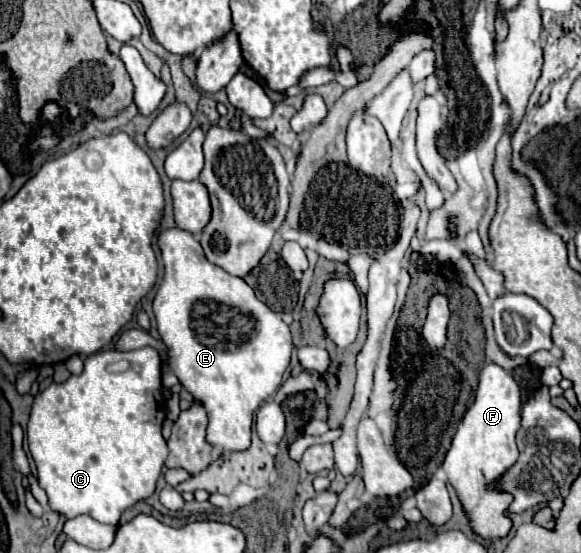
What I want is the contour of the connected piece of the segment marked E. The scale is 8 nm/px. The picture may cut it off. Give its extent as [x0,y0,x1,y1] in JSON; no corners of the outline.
[153,228,293,452]

